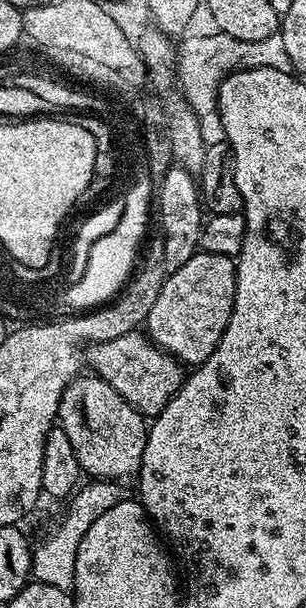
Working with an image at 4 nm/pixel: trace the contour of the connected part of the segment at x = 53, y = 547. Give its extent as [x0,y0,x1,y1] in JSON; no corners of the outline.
[30,479,124,591]

